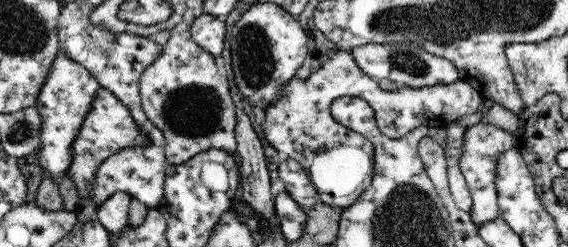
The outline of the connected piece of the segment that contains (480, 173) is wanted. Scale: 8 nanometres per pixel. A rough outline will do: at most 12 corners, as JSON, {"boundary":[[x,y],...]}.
{"boundary":[[480,122],[465,129],[460,171],[475,226],[501,216],[497,156],[512,133]]}

